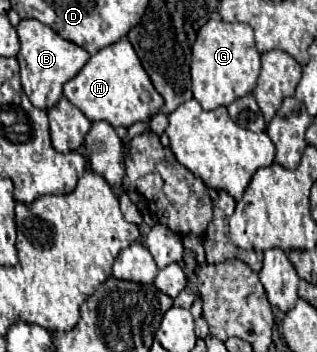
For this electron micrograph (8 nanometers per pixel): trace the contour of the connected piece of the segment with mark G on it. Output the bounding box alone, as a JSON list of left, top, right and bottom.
[191,20,259,110]

